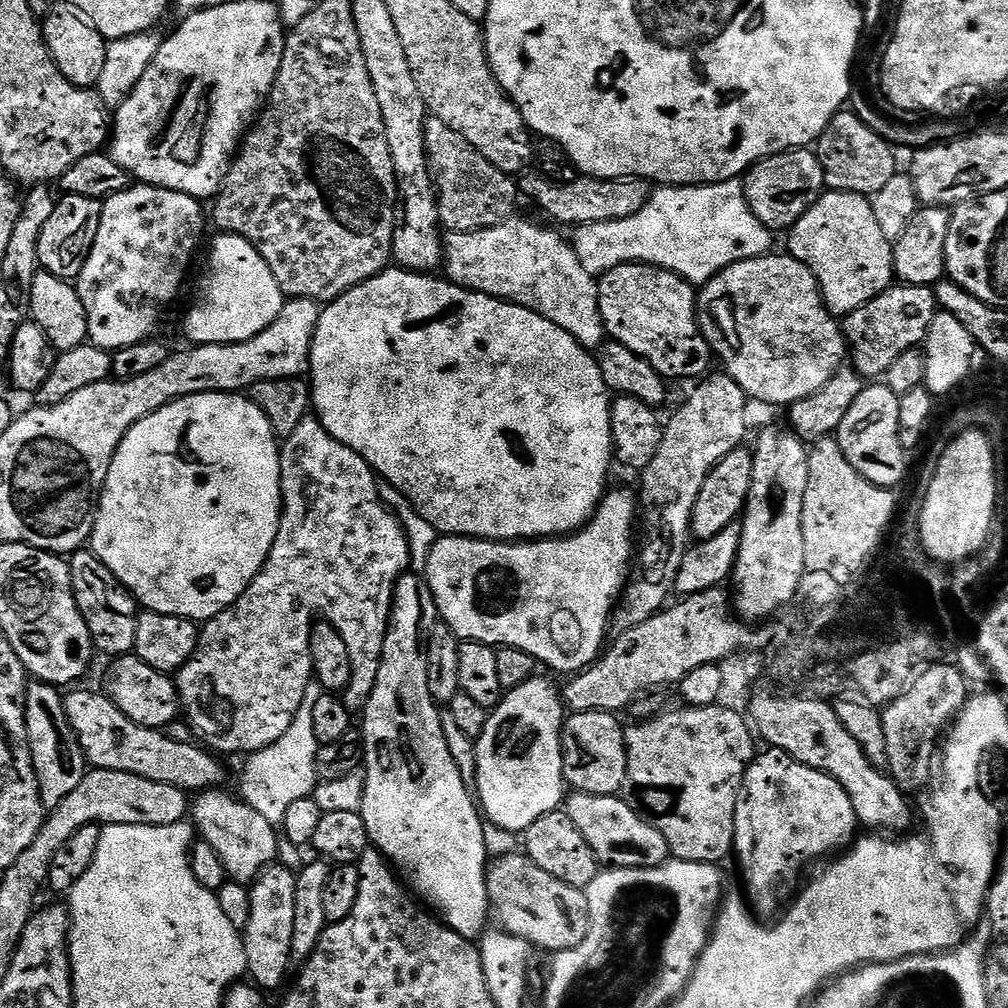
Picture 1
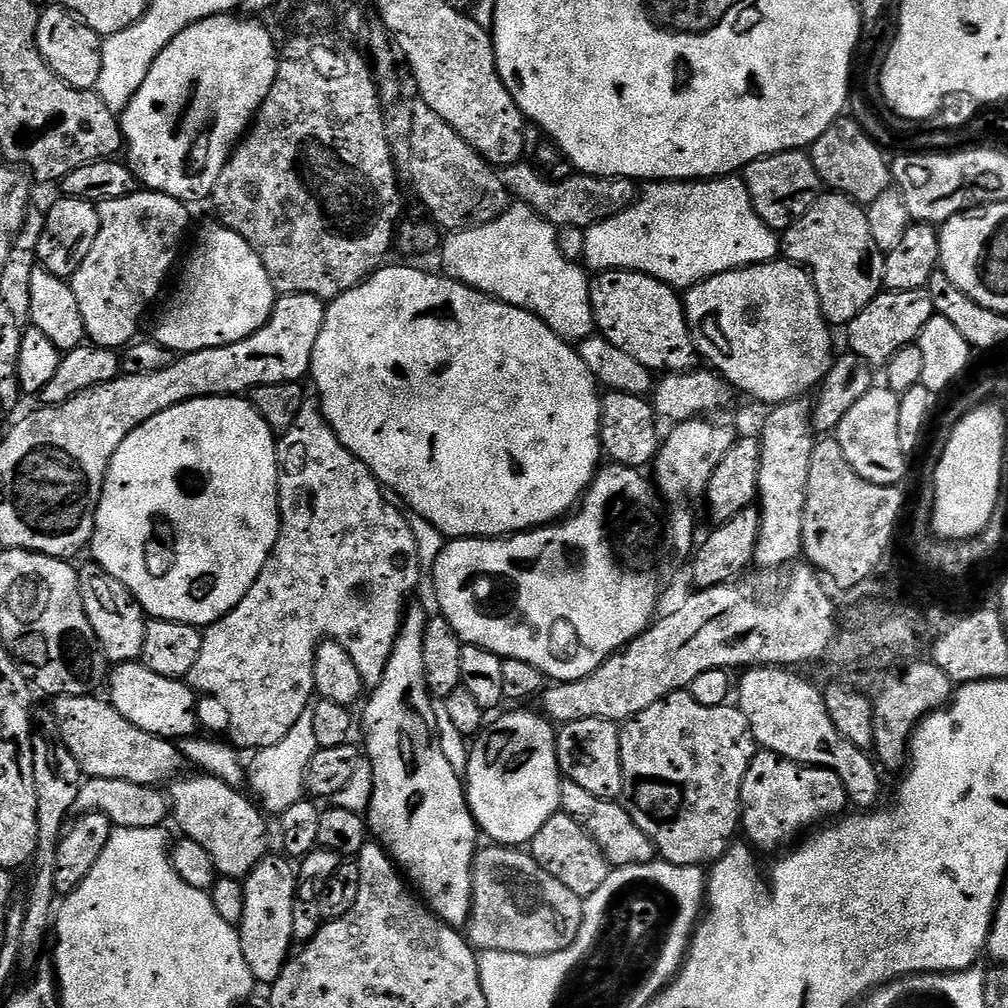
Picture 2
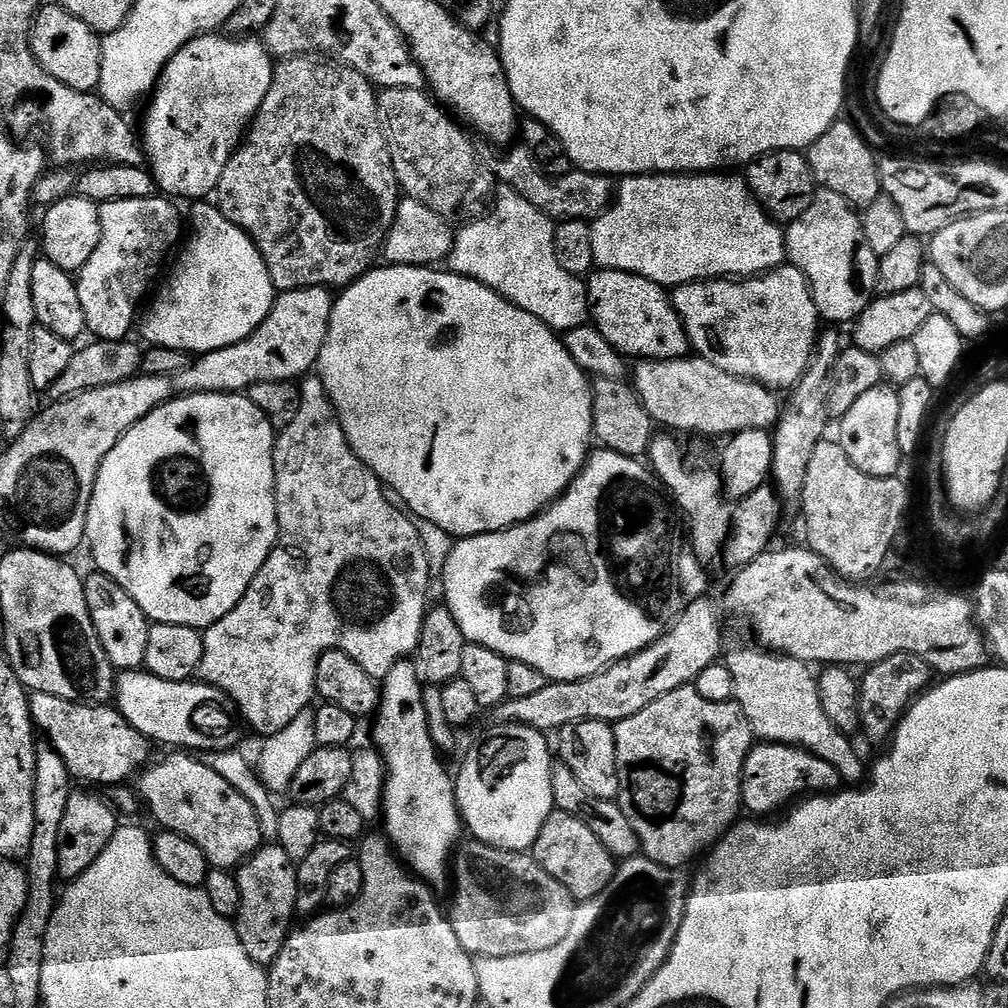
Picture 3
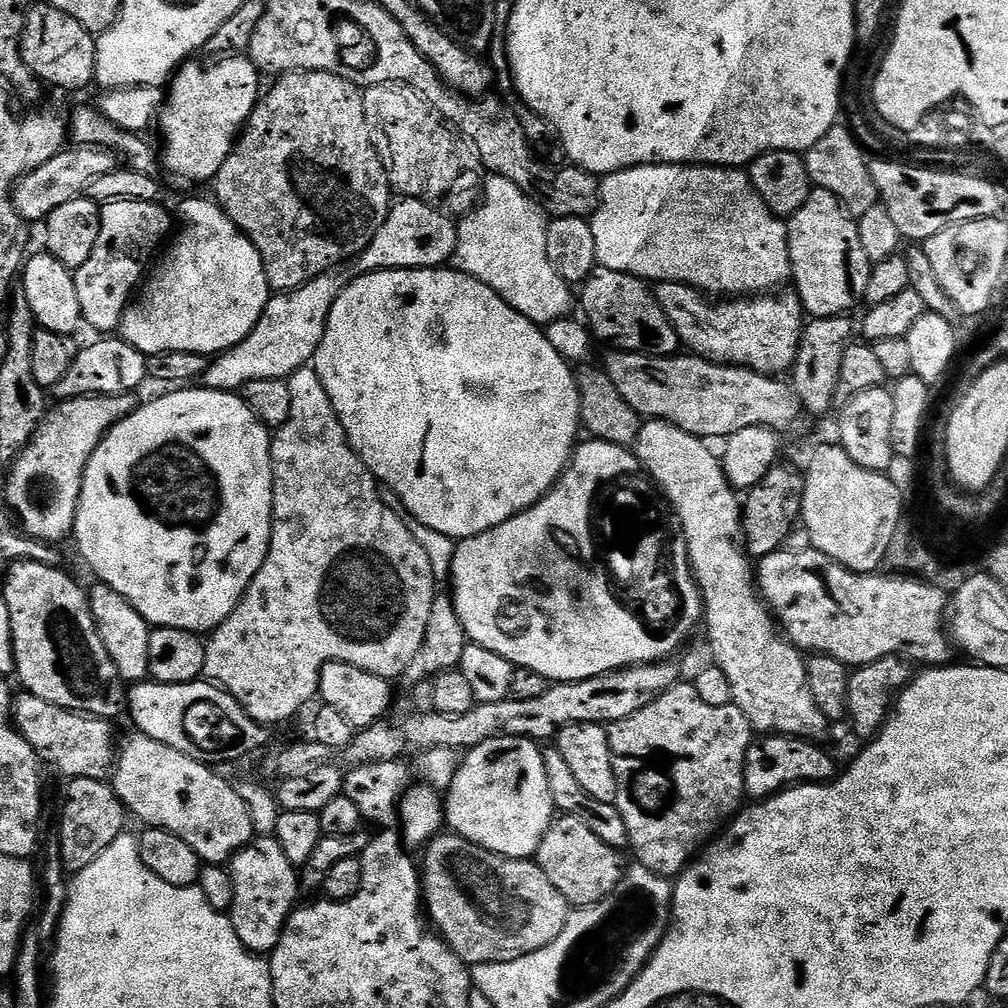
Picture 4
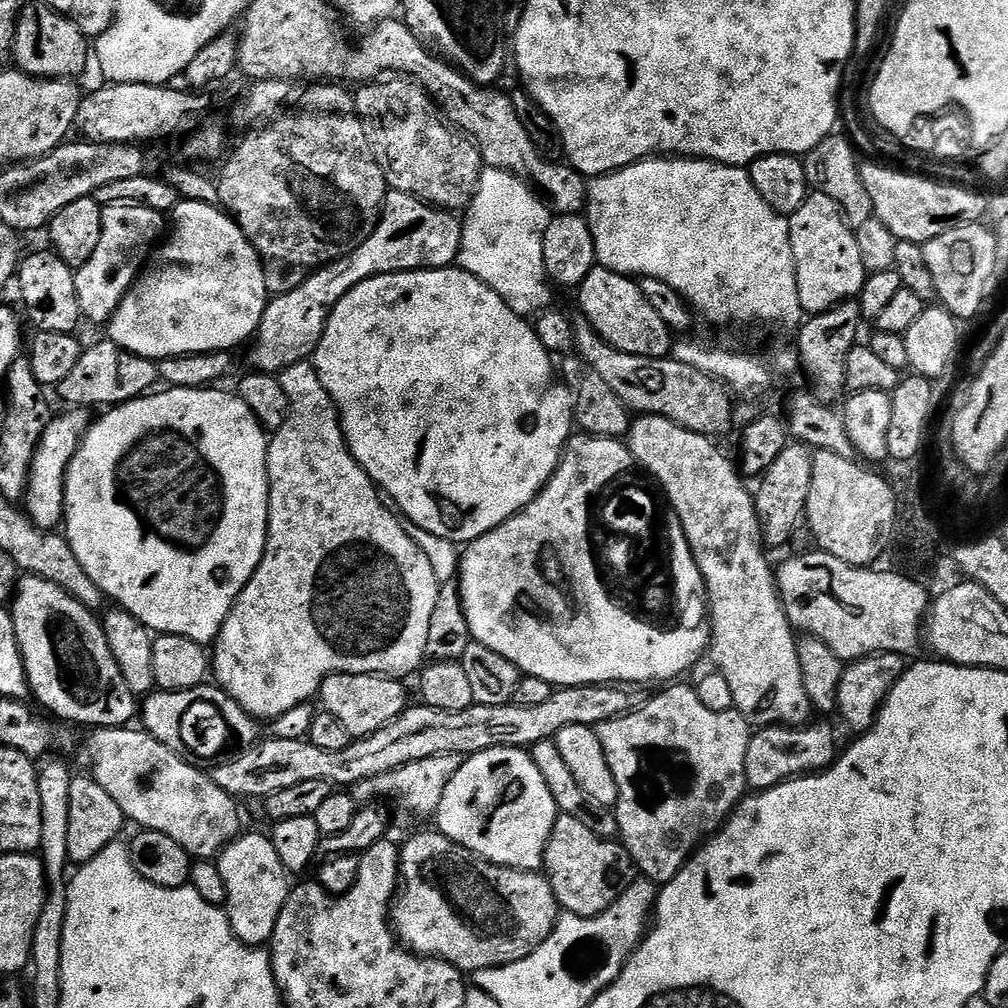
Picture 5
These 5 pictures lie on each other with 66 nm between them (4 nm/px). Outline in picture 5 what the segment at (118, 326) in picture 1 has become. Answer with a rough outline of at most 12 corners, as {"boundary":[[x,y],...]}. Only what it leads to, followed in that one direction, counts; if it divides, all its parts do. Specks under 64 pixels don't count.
{"boundary":[[137,204],[104,208],[75,269],[85,321],[107,325],[165,232]]}

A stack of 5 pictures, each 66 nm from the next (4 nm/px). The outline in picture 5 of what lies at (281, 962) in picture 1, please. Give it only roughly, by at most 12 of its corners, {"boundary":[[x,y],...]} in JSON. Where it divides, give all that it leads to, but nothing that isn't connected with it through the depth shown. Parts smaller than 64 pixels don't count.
{"boundary":[[271,835],[215,857],[243,944],[264,946],[294,887]]}

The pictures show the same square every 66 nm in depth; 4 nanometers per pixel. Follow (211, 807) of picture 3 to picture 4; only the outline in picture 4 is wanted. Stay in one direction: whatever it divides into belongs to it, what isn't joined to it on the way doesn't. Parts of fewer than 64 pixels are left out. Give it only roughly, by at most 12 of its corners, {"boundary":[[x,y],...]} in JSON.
{"boundary":[[154,738],[118,748],[129,813],[227,865],[256,832],[237,785]]}

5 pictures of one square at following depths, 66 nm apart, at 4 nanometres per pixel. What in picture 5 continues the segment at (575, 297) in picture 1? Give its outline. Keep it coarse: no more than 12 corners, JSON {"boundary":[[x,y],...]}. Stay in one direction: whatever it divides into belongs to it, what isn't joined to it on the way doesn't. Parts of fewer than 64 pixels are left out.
{"boundary":[[485,167],[456,264],[514,314],[553,307],[543,260],[553,213]]}

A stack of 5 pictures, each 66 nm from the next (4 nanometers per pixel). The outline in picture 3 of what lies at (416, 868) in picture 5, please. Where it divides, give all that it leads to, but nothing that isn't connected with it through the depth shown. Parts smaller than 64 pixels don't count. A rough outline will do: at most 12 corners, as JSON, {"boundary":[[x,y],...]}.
{"boundary":[[528,852],[454,856],[450,919],[473,958],[550,950],[577,901]]}

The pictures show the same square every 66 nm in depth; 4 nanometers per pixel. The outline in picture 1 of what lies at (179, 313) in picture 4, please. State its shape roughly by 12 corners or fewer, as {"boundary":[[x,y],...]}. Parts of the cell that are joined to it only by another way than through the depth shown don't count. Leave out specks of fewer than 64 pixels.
{"boundary":[[220,234],[184,320],[193,345],[269,328],[284,291],[246,238]]}

